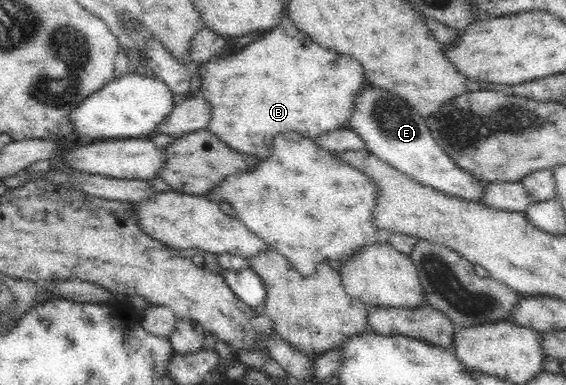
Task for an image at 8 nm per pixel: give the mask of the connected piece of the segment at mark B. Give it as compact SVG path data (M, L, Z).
M289 18L233 56L223 56L223 60L221 56L211 57L197 65L201 77L199 92L211 103L211 122L206 130L231 146L231 149L259 160L271 156L274 138L279 134L293 132L314 139L331 130L346 128L355 109L353 98L369 83L364 68L355 58L321 46L308 34L297 30Z

